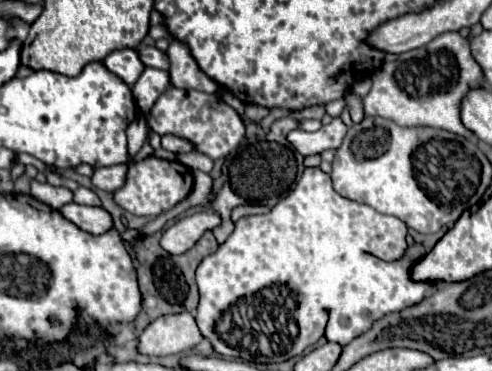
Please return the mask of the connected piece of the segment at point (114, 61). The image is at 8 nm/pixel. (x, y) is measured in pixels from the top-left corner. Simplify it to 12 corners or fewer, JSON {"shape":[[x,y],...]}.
{"shape":[[136,49],[112,51],[104,65],[126,85],[144,71]]}

